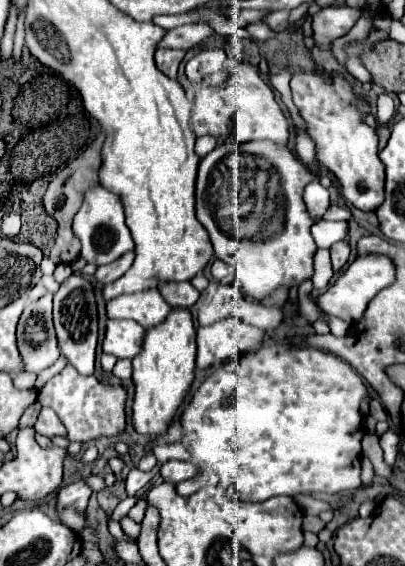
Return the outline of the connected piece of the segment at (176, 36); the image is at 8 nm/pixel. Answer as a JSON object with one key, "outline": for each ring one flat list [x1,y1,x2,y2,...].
{"outline":[[187,24,187,26,179,26,169,30,161,42,157,44,157,48,175,48,175,50,189,50,191,46,203,42,213,30,205,24]]}

